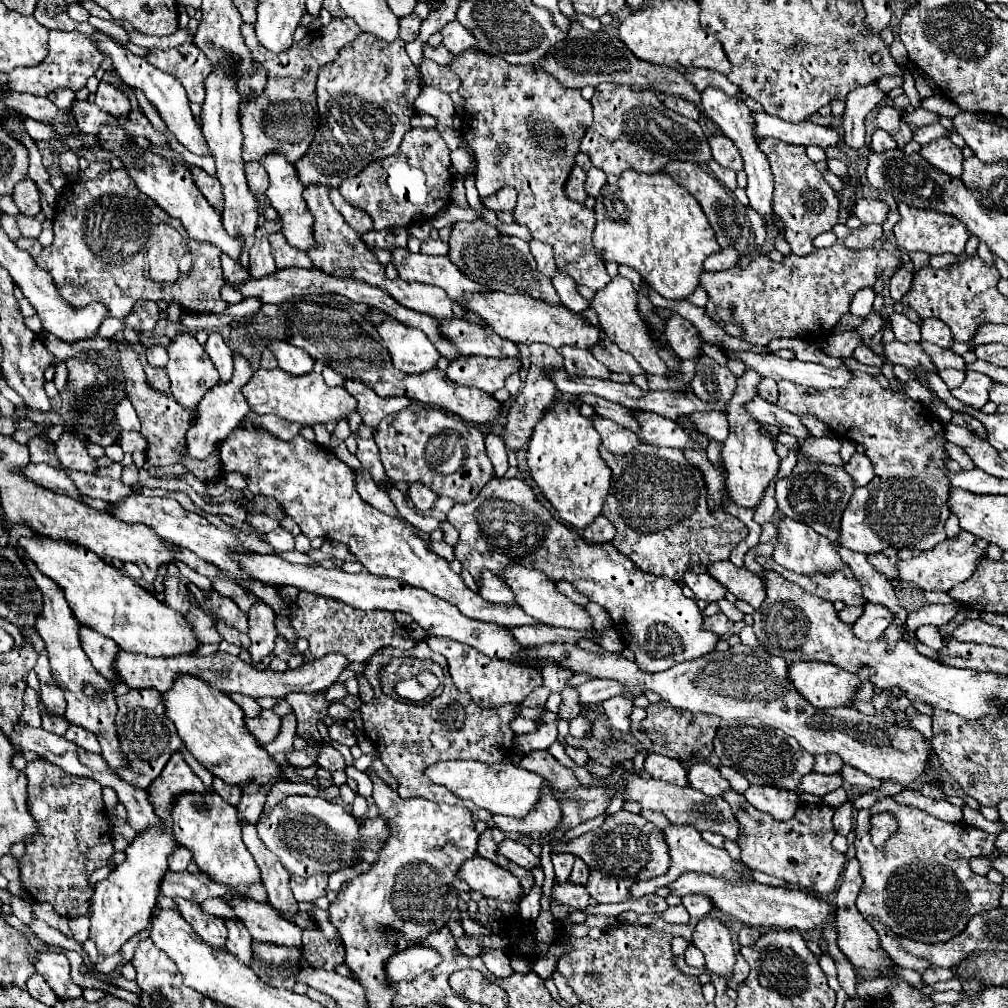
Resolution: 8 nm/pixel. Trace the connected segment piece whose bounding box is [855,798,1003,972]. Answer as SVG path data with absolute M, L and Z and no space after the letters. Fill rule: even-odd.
M893 798L877 800L871 808L859 810L855 820L855 848L861 862L863 888L857 896L857 908L877 930L881 948L895 964L917 972L929 966L929 962L903 952L895 934L921 942L945 942L957 936L971 916L999 906L1003 884L993 884L969 868L969 858L989 854L989 846L995 846L995 834L963 822L943 822L915 806L901 806ZM885 810L897 816L899 832L889 838L885 848L875 848L869 840L869 818ZM951 850L961 858L947 858Z

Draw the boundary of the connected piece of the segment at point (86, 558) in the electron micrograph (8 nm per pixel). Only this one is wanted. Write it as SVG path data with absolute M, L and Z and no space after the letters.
M23 538L21 546L41 572L63 588L75 618L99 634L115 640L121 650L169 658L179 654L195 654L199 648L199 640L181 612L169 608L165 602L159 602L149 590L141 588L135 580L107 564L91 550L51 538Z

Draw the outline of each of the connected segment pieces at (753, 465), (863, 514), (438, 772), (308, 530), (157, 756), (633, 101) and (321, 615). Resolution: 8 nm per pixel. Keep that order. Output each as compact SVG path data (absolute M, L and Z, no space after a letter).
M747 368L745 374L737 380L737 392L731 398L729 406L727 406L727 418L729 418L729 438L723 442L723 462L725 462L725 470L727 470L727 490L733 498L733 502L737 506L743 508L755 508L767 488L767 484L777 476L779 470L779 456L777 456L777 442L769 436L765 436L763 424L757 422L753 416L747 414L745 410L745 402L753 400L759 396L759 382L763 380L763 376L759 376L755 370Z
M857 372L855 378L859 382L847 386L847 390L811 390L781 380L777 384L777 406L793 414L811 414L825 422L837 438L859 442L867 448L865 454L873 462L875 478L867 486L855 488L841 518L841 546L865 554L885 548L931 550L947 538L943 526L949 518L943 424L925 404L881 388L871 374Z
M437 762L435 766L427 768L427 776L431 782L449 788L459 798L469 798L477 806L495 812L505 814L523 820L535 806L539 804L543 792L541 786L547 784L545 778L541 778L535 772L523 770L513 764L483 764L483 762Z
M239 426L221 442L219 458L225 472L245 472L251 476L247 488L251 488L253 494L277 498L309 540L321 536L325 540L343 542L357 562L371 574L383 574L427 590L429 594L451 602L461 614L473 620L495 622L499 626L537 624L519 606L495 606L471 592L463 578L449 568L449 562L429 548L429 540L423 540L413 532L413 524L403 518L387 516L367 504L357 492L355 470L323 446L305 440L303 436L285 442L265 428Z
M129 690L127 694L117 698L117 706L119 710L115 724L121 740L121 750L125 750L127 758L131 760L131 768L119 770L119 778L137 788L149 788L149 784L161 774L171 754L183 746L183 740L179 738L175 724L165 714L163 694L159 690Z
M599 84L591 98L591 106L595 120L581 140L581 152L591 158L595 168L601 168L607 174L619 176L627 168L653 174L673 160L701 166L713 160L707 136L699 122L689 120L675 110L667 110L653 90L631 90L631 86L625 84Z
M299 592L297 600L289 606L291 610L291 626L297 638L305 638L311 646L313 658L323 658L325 654L339 652L349 662L365 662L371 654L375 654L383 646L393 646L401 650L411 650L417 642L411 638L409 630L397 624L395 616L387 610L371 610L359 614L359 610L351 610L351 606L335 600L323 598L307 592Z

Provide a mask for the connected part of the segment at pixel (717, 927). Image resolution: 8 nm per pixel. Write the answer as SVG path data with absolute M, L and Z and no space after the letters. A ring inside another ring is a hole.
M707 916L693 930L693 944L703 952L705 966L725 978L731 976L735 964L735 948L731 942L729 928L723 920Z

